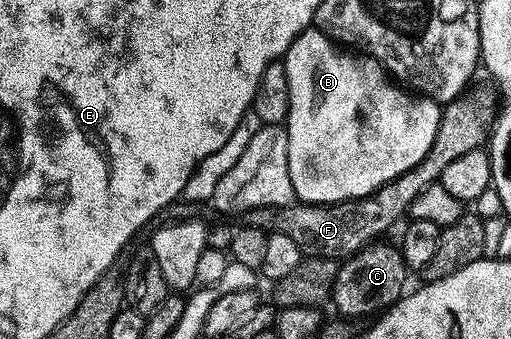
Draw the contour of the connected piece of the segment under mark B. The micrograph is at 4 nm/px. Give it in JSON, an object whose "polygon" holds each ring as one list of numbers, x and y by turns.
{"polygon":[[312,26,291,43,281,63,289,82,289,114,285,121,289,178,302,203,340,204,343,200,359,200,377,191,385,182,405,174,405,170,417,166,417,162,429,154,439,133,440,105,415,94,406,96,378,60,344,50,335,40]]}

